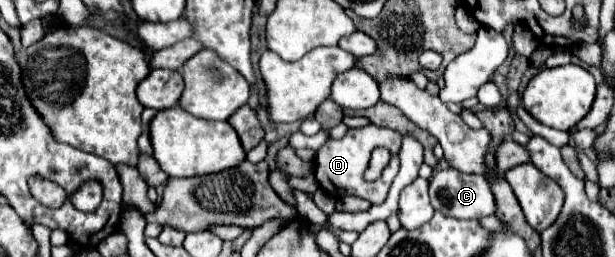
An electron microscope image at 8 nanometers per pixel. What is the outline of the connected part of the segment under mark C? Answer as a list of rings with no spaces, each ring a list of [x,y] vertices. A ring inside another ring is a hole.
[[[453,168],[437,170],[431,176],[429,198],[431,198],[433,210],[441,210],[441,214],[457,218],[457,220],[479,220],[495,212],[495,198],[489,190],[489,182],[479,174],[461,174]]]

